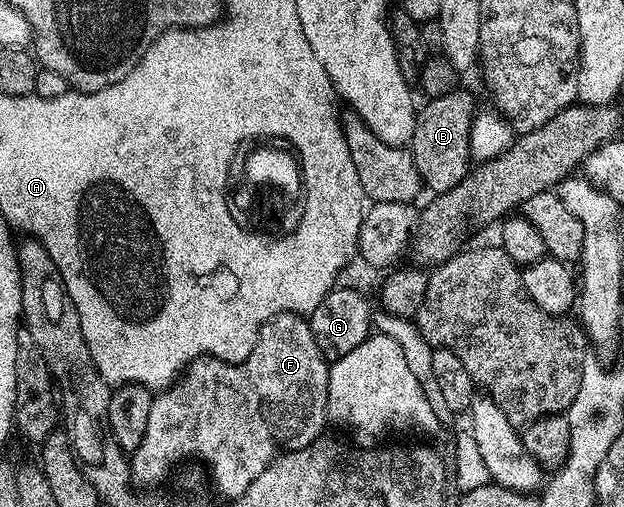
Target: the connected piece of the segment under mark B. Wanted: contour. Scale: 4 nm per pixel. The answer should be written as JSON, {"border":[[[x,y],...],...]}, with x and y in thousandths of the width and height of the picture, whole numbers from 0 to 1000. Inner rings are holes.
{"border":[[[734,172],[716,187],[686,193],[679,203],[681,209],[668,215],[659,300],[675,347],[676,367],[683,375],[694,373],[696,383],[715,381],[755,339],[752,268],[761,221],[758,191],[744,172]]]}

